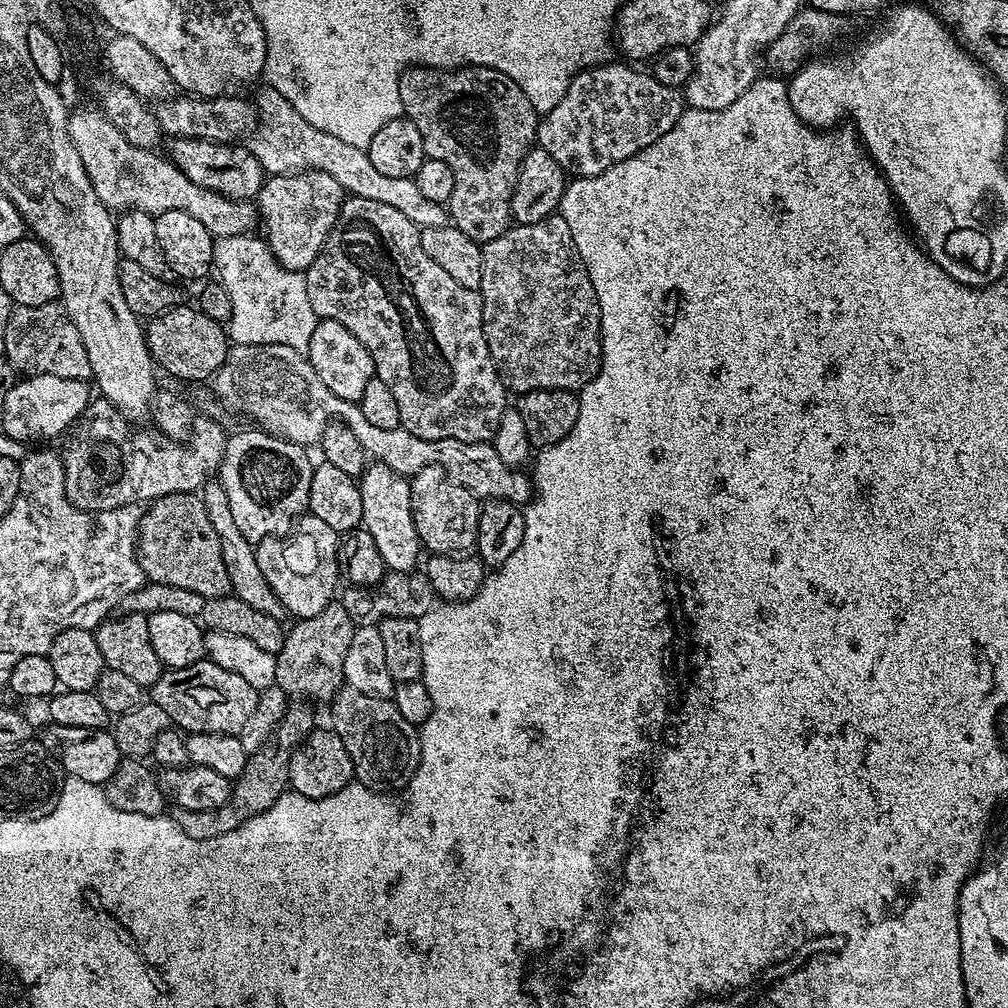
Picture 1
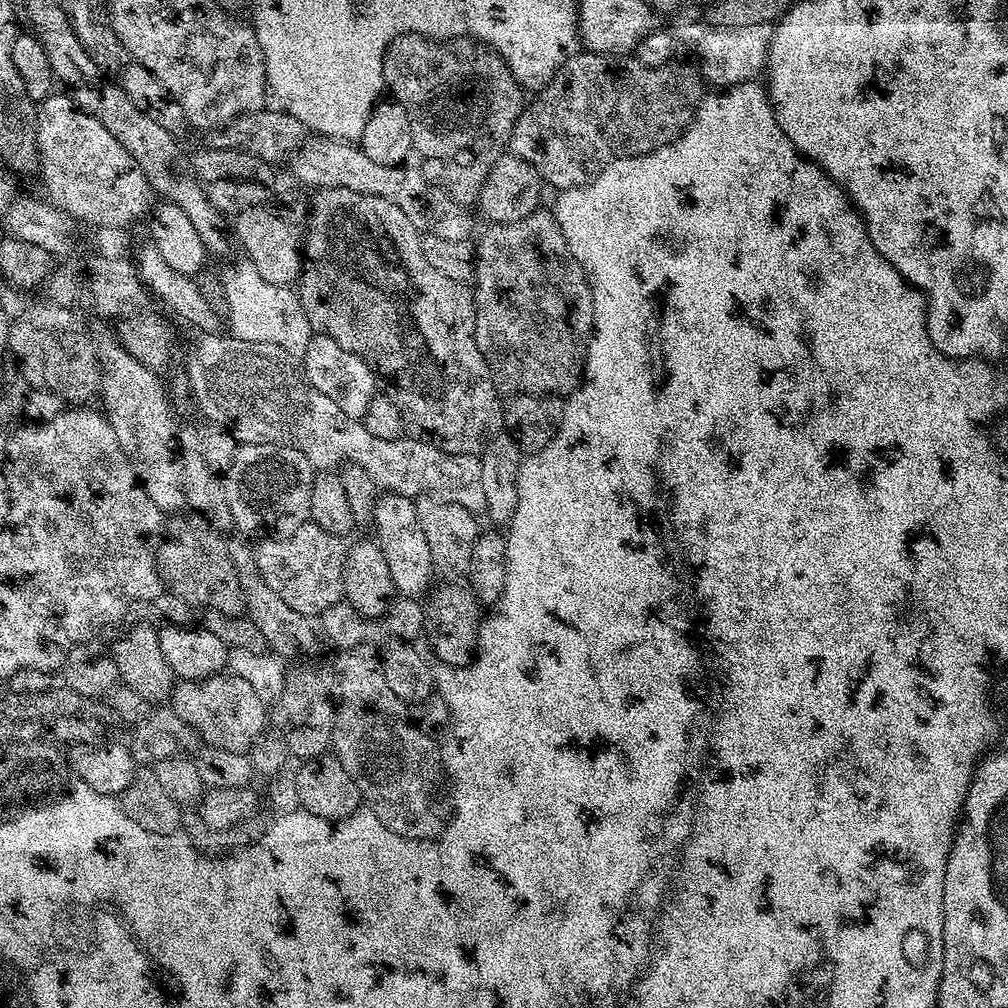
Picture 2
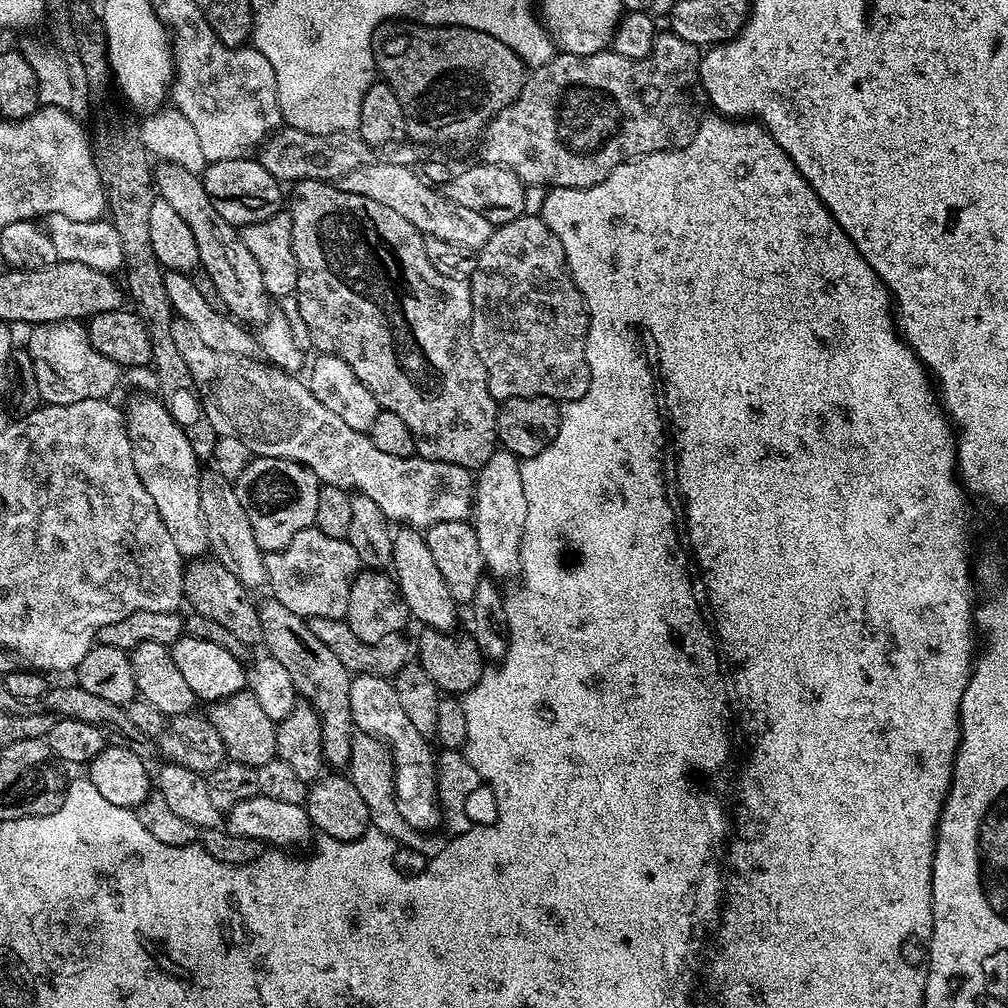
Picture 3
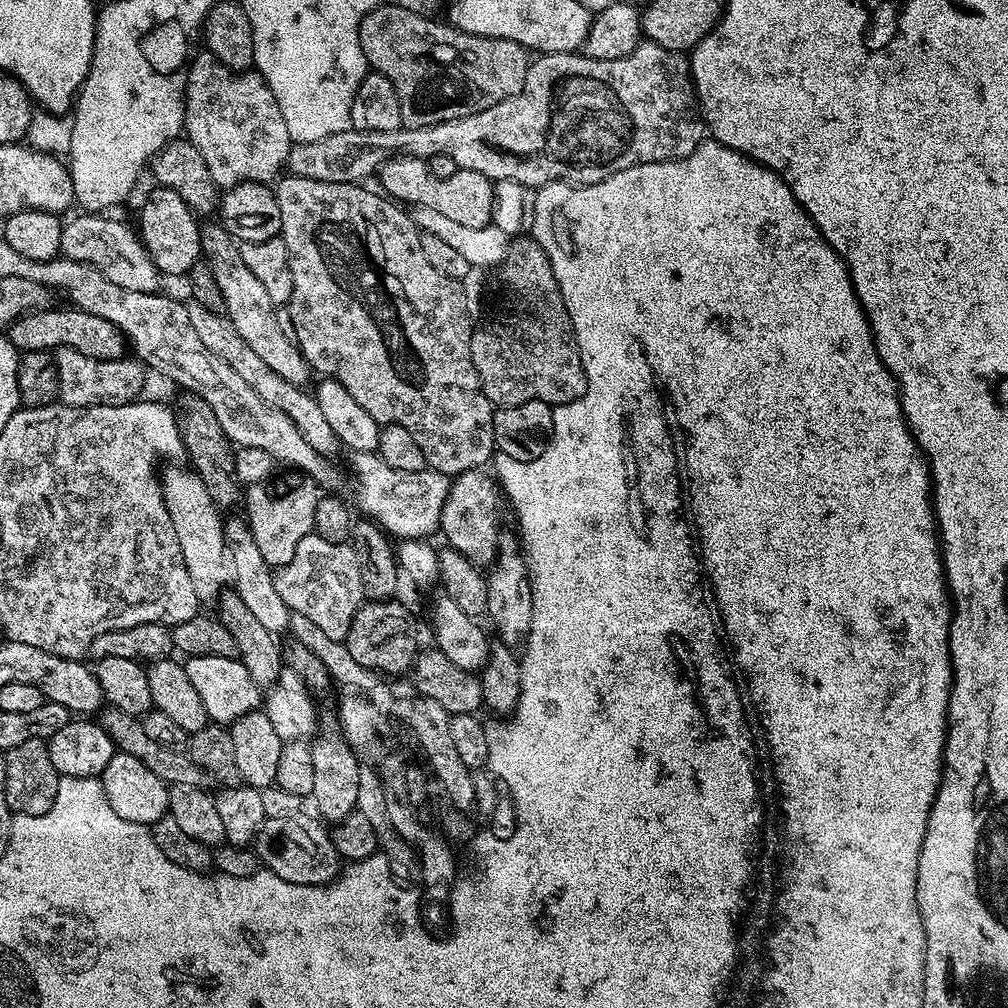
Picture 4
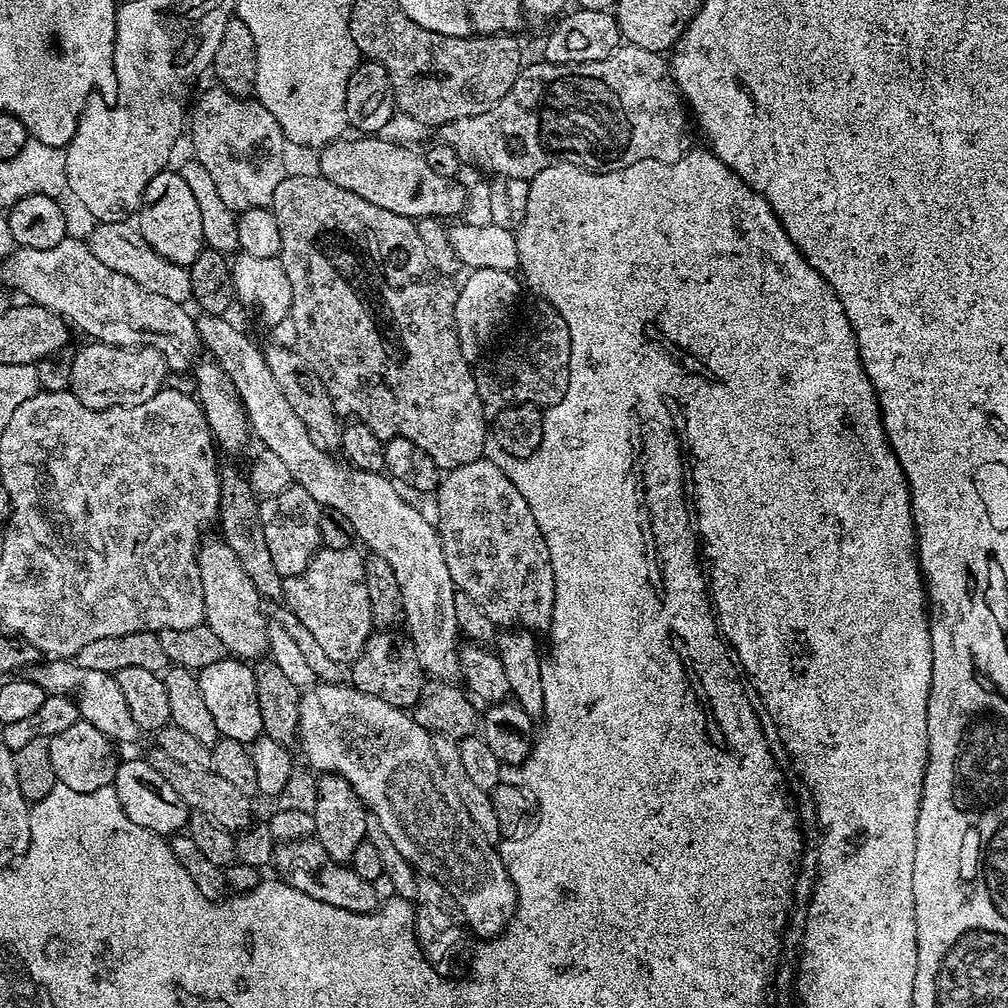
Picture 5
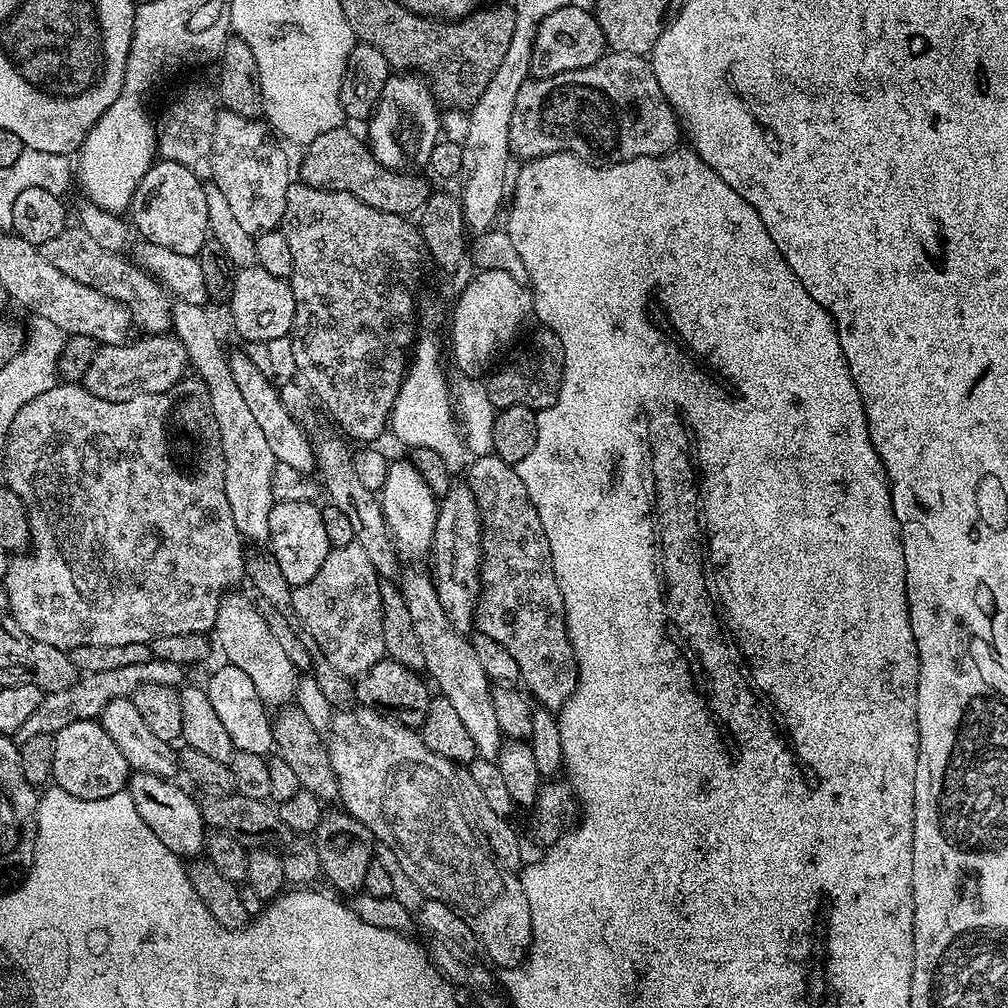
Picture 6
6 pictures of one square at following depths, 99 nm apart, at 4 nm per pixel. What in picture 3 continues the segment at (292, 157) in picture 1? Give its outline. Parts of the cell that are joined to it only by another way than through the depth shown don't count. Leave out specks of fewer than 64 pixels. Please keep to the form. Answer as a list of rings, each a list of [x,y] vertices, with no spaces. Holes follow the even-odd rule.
[[[383,162],[364,164],[358,170],[350,170],[348,176],[343,176],[338,181],[338,187],[350,194],[362,194],[362,198],[374,198],[374,202],[382,202],[382,206],[390,206],[390,210],[402,214],[402,218],[406,218],[406,222],[414,225],[424,236],[442,238],[446,242],[454,242],[454,246],[473,250],[479,250],[482,246],[486,246],[486,242],[490,242],[493,224],[482,218],[482,214],[468,209],[467,206],[458,206],[458,202],[451,200],[439,187],[429,184],[415,167],[407,168]]]

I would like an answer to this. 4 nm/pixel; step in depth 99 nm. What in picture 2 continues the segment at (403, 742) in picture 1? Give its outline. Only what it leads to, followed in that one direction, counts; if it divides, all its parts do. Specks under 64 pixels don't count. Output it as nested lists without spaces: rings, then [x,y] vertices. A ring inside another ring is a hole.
[[[344,704],[336,709],[331,751],[342,762],[342,766],[346,766],[346,774],[350,774],[358,786],[363,803],[376,815],[378,822],[382,822],[386,830],[394,830],[394,834],[411,840],[433,839],[446,827],[445,813],[443,816],[439,806],[432,801],[432,791],[440,776],[442,780],[442,748],[432,740],[435,739],[429,733],[399,716],[369,712],[366,708],[355,708],[353,704]]]

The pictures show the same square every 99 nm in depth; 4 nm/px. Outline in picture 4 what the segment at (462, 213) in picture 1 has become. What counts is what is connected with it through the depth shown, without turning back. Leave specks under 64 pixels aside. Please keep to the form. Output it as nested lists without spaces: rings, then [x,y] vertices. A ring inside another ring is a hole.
[[[385,2],[382,7],[370,10],[370,14],[362,18],[360,27],[362,54],[366,54],[371,71],[381,72],[383,76],[390,78],[390,86],[394,86],[398,94],[403,127],[430,126],[466,118],[470,114],[490,110],[490,106],[522,90],[522,82],[526,82],[530,63],[527,48],[506,38],[466,34],[447,22],[439,24],[436,20],[427,20],[424,15],[423,11],[411,12],[408,8]]]

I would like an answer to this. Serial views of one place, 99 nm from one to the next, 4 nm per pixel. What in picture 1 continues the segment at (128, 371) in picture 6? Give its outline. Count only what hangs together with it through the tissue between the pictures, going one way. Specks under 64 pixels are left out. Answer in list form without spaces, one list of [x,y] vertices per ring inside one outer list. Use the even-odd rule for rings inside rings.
[[[59,303],[13,307],[2,344],[3,355],[16,367],[17,373],[24,376],[54,374],[54,378],[74,378],[85,382],[92,379],[86,346],[82,346],[82,338],[78,338],[74,322]]]

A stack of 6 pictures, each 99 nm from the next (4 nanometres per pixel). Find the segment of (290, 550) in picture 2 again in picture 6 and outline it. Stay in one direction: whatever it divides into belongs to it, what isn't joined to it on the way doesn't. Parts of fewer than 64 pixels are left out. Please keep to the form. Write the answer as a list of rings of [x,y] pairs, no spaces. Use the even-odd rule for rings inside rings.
[[[353,542],[332,548],[310,582],[291,589],[295,613],[303,619],[327,662],[344,676],[359,678],[385,659],[381,583],[366,550]]]

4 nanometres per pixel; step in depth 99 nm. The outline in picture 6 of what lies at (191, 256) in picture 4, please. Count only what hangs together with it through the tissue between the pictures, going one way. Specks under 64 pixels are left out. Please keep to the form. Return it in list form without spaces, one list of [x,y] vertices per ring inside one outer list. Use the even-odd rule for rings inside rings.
[[[160,160],[153,163],[152,169],[142,178],[132,199],[131,223],[141,232],[149,244],[166,246],[177,254],[197,257],[204,241],[209,239],[208,219],[206,218],[206,194],[204,184],[195,176],[193,169],[186,164]]]

